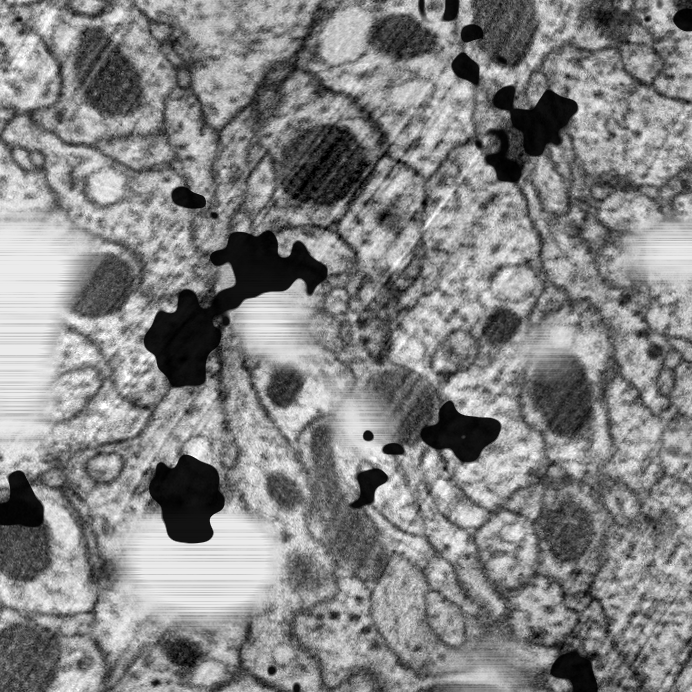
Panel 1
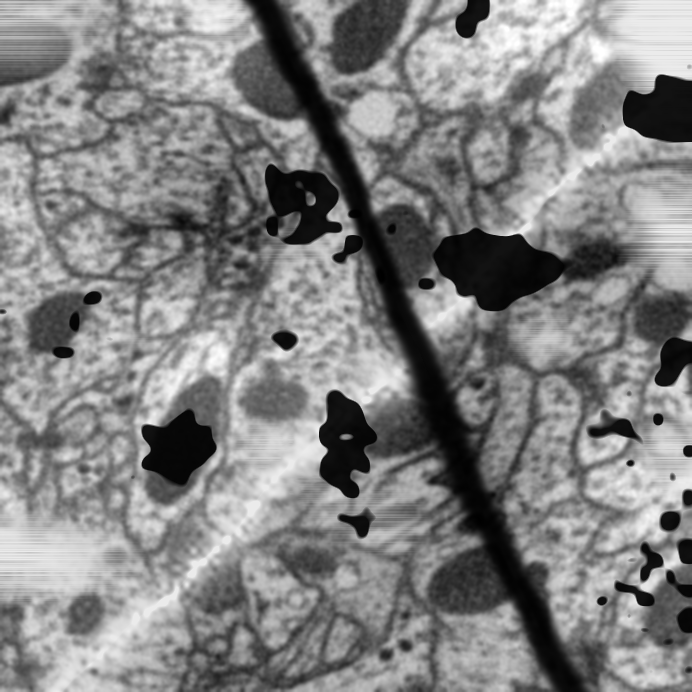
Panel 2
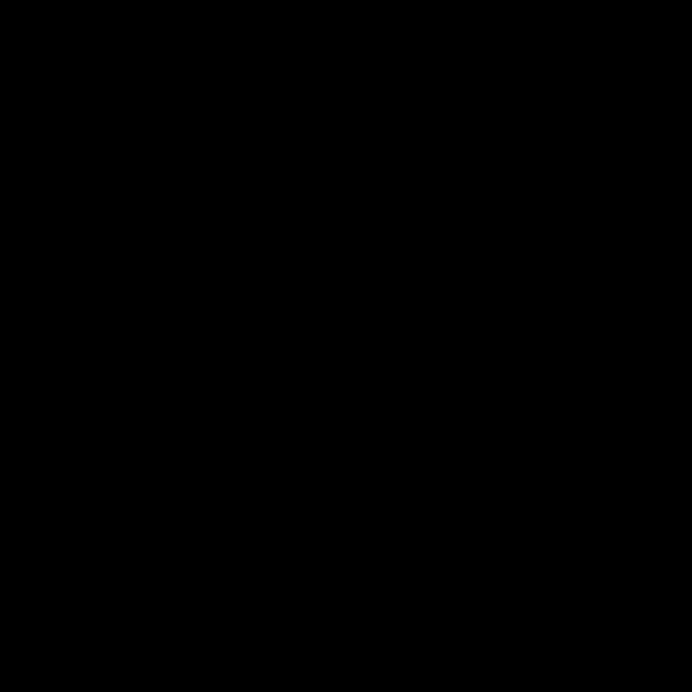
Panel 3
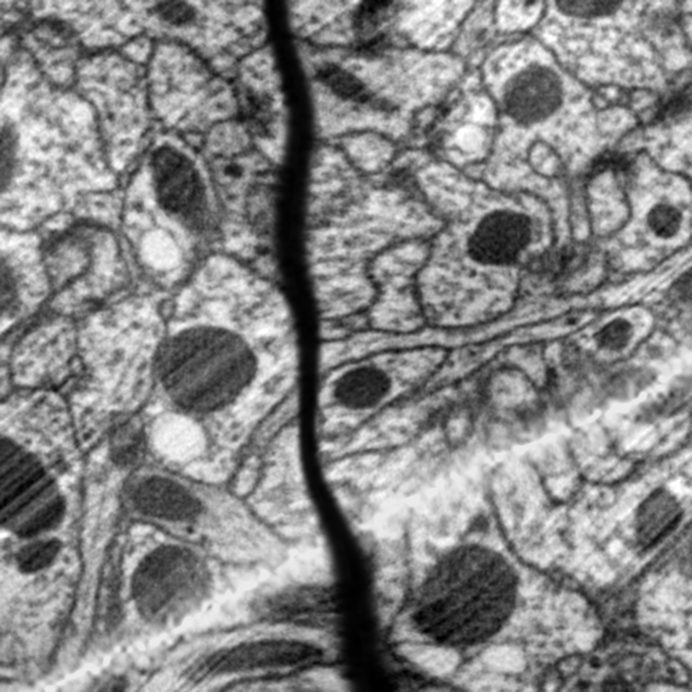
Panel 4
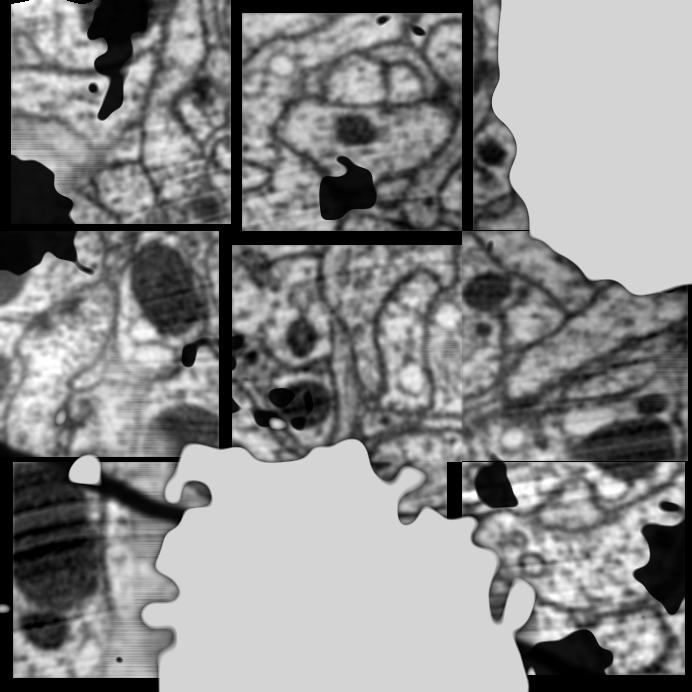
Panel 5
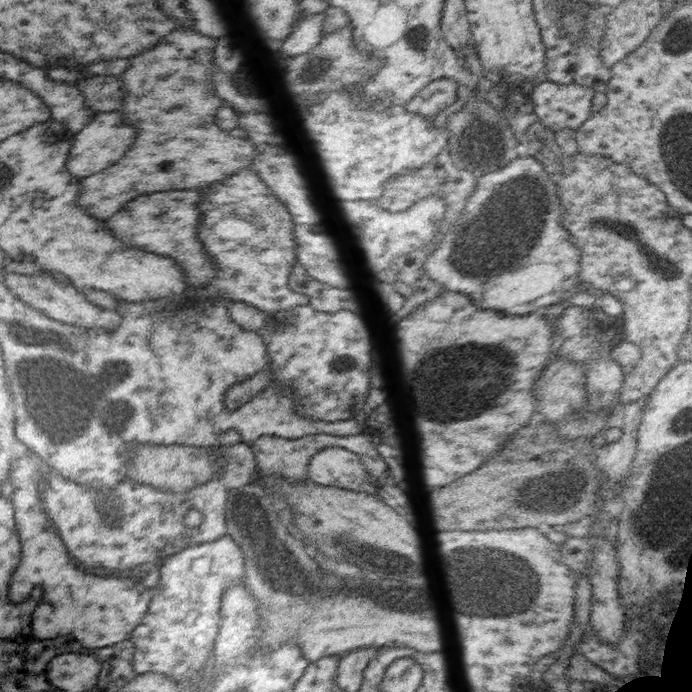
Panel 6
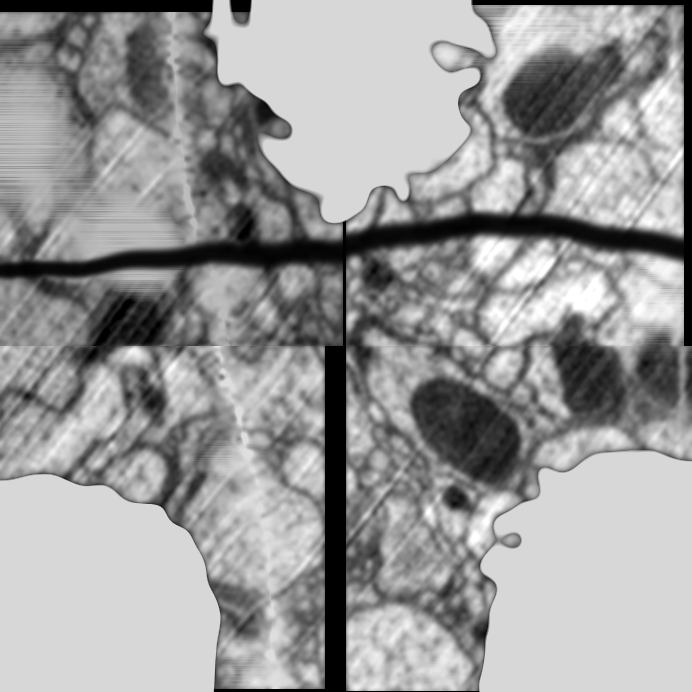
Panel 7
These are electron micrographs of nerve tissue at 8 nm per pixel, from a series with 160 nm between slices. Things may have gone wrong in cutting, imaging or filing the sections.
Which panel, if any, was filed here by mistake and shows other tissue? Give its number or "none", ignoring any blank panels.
7

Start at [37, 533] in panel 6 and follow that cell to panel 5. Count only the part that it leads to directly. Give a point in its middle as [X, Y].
[630, 643]

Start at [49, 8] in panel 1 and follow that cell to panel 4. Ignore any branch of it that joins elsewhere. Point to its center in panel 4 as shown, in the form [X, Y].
[534, 97]

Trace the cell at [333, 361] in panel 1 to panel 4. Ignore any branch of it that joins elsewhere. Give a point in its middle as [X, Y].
[361, 387]

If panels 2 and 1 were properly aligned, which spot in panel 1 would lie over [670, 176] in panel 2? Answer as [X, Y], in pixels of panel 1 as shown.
[79, 163]

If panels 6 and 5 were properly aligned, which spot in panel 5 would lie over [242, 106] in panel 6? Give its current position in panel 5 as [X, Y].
[497, 178]

